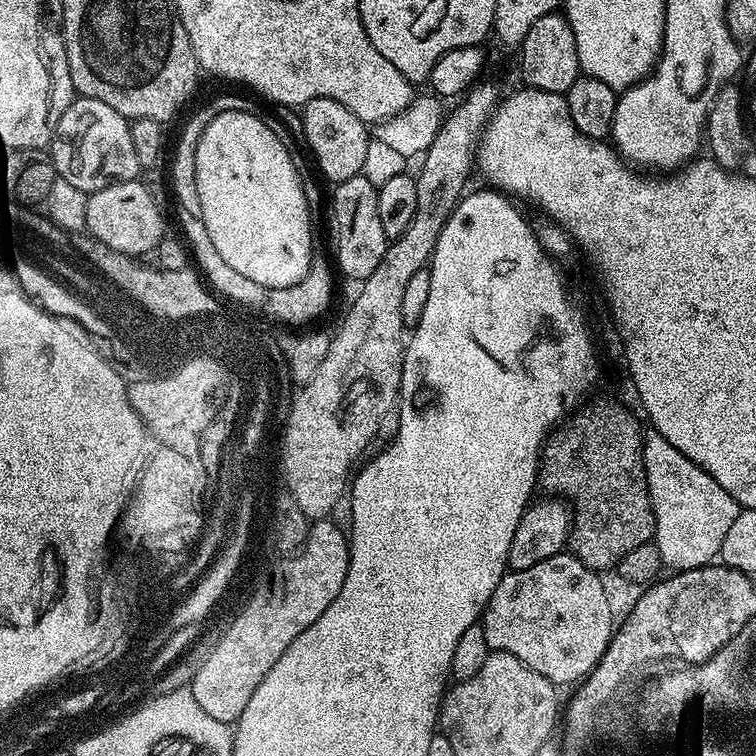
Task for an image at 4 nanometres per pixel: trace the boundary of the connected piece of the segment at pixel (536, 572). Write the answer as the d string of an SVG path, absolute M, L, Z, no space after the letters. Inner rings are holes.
M568 550L530 566L530 570L505 572L494 594L490 594L490 602L484 607L482 623L491 651L514 654L514 658L530 666L530 670L542 674L542 678L557 686L575 685L583 680L602 658L614 631L601 577Z

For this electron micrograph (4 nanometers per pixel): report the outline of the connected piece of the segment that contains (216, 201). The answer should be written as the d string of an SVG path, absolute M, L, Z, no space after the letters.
M230 110L220 112L209 122L202 138L196 147L196 193L200 203L200 219L206 226L206 234L210 234L210 242L214 242L214 250L222 254L223 260L227 262L238 274L251 278L253 282L258 282L258 286L267 288L286 288L302 282L302 278L308 273L308 267L312 264L314 249L312 249L312 224L308 221L308 196L304 193L304 184L300 181L300 172L296 169L293 153L278 142L274 135L274 130L270 130L267 119L258 117L252 110Z

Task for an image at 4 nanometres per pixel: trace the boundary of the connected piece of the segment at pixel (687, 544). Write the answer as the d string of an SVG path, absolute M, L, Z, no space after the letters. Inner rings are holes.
M649 431L645 435L643 462L655 516L653 539L661 563L671 571L696 569L711 563L719 555L723 538L742 511L737 500L657 432Z

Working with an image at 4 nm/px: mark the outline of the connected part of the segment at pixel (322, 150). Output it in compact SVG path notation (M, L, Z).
M314 98L303 105L304 140L320 167L320 172L335 186L346 182L346 178L361 175L366 162L366 146L370 139L369 125L359 120L342 102L334 102L334 98Z

